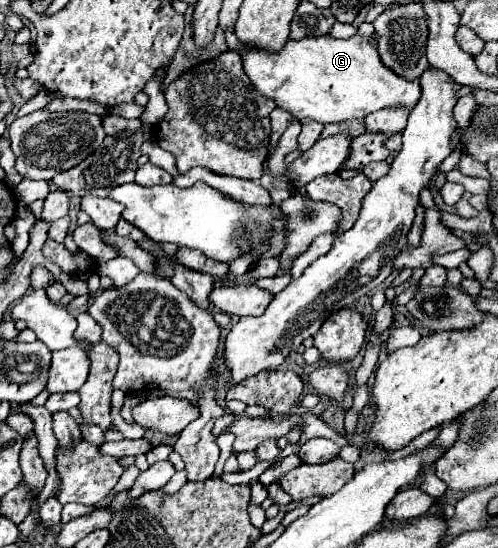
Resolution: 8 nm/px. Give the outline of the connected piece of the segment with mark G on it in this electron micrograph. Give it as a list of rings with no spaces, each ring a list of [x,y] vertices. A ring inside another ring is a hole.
[[[363,23],[357,33],[351,39],[333,39],[329,35],[321,37],[303,37],[303,39],[287,39],[281,51],[265,51],[245,45],[239,55],[243,59],[243,71],[251,79],[251,83],[267,97],[275,99],[279,107],[291,109],[297,119],[309,117],[313,121],[323,123],[339,123],[347,119],[365,119],[373,109],[385,109],[385,107],[397,107],[407,105],[413,109],[421,97],[421,89],[417,81],[407,81],[403,77],[395,77],[391,69],[381,65],[377,49],[371,45],[373,25]]]

